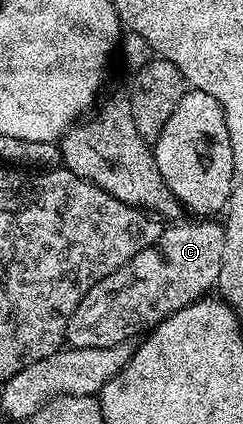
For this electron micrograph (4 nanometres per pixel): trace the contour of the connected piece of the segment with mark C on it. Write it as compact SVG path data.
M196 221L188 225L165 228L157 241L144 248L134 257L112 272L106 279L100 280L86 293L77 311L67 325L65 340L79 349L112 347L124 341L133 340L136 333L145 327L151 328L164 321L174 311L181 310L191 302L199 301L215 288L218 271L221 270L222 248L225 246L223 226L214 221Z

